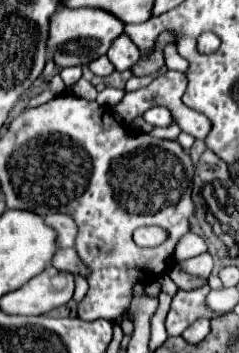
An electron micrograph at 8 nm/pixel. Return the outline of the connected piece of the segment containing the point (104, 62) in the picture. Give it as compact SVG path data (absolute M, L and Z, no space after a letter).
M100 56L98 60L92 60L92 62L88 64L88 68L90 68L96 76L108 76L108 74L114 72L114 66L112 66L112 62L110 62L106 56Z

